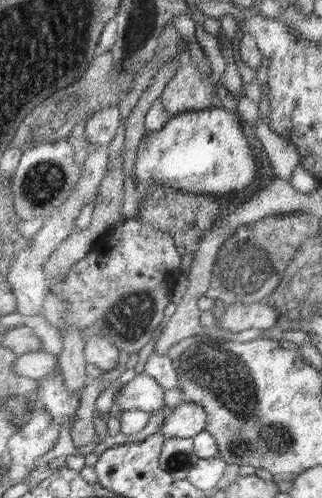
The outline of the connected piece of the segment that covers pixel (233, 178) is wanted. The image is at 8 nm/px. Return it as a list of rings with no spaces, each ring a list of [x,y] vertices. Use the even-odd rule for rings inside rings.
[[[220,106],[179,114],[165,128],[148,132],[139,145],[134,177],[140,195],[151,187],[165,185],[194,195],[241,192],[257,178],[257,156],[241,128],[237,114]]]

